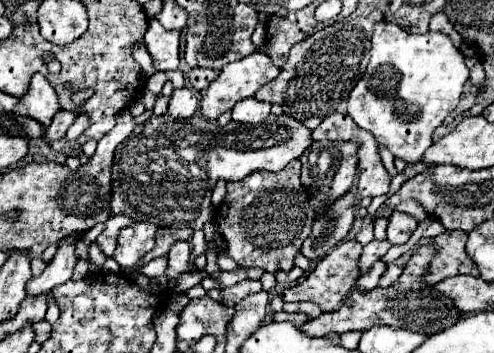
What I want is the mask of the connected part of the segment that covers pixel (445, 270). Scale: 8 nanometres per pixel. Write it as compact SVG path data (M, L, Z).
M455 231L451 235L443 233L433 241L439 245L439 251L429 265L429 273L425 279L427 283L435 285L443 281L445 277L459 275L459 273L477 275L475 263L465 253L465 233L463 231Z

